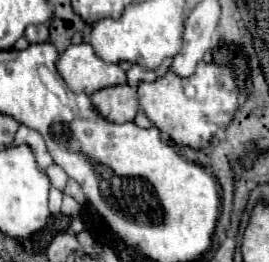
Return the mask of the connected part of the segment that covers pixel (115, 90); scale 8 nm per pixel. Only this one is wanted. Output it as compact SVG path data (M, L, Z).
M121 84L121 86L109 86L103 90L97 90L91 94L93 108L109 122L123 124L131 122L137 114L137 88Z

